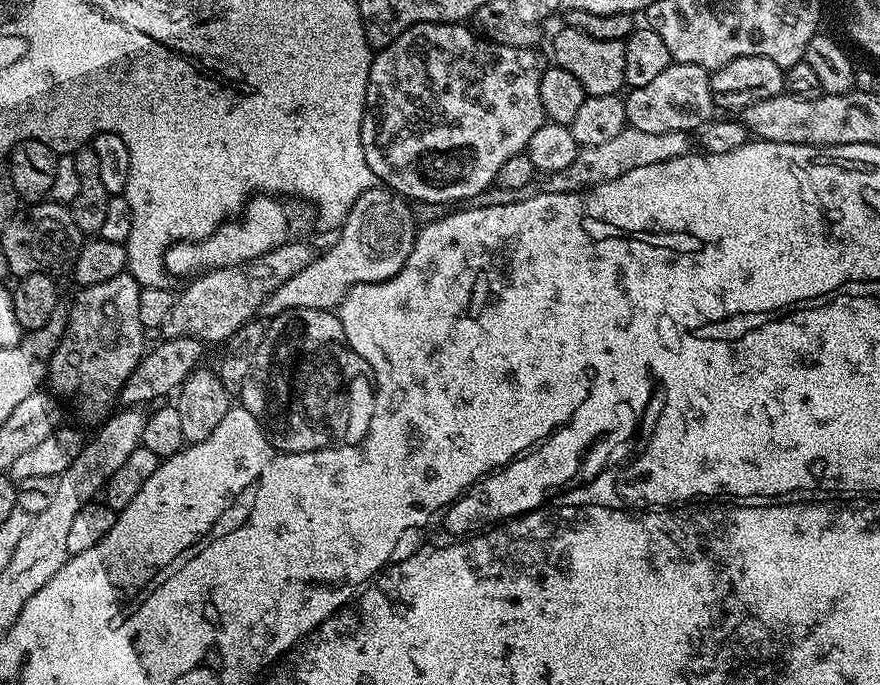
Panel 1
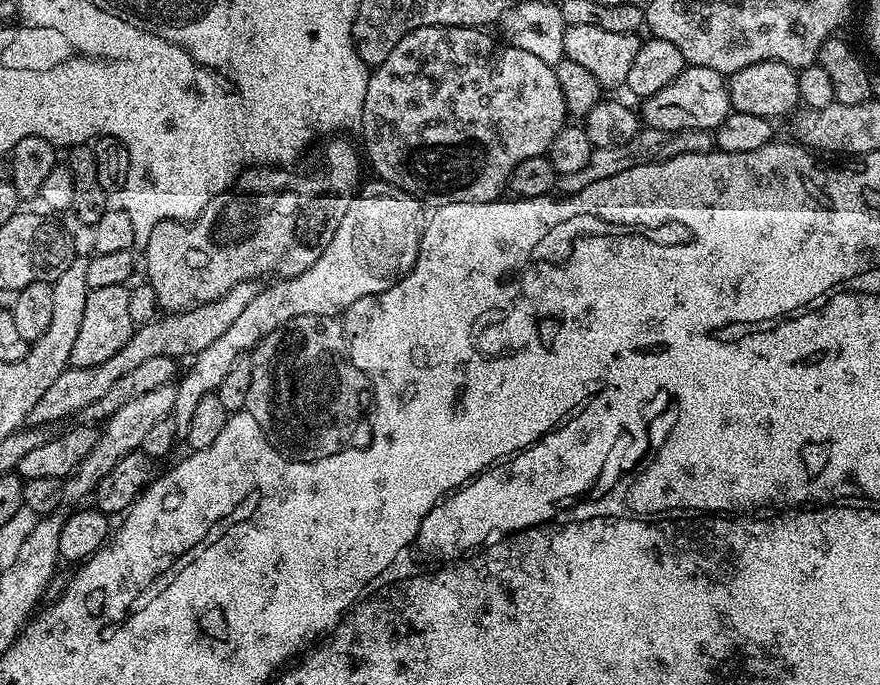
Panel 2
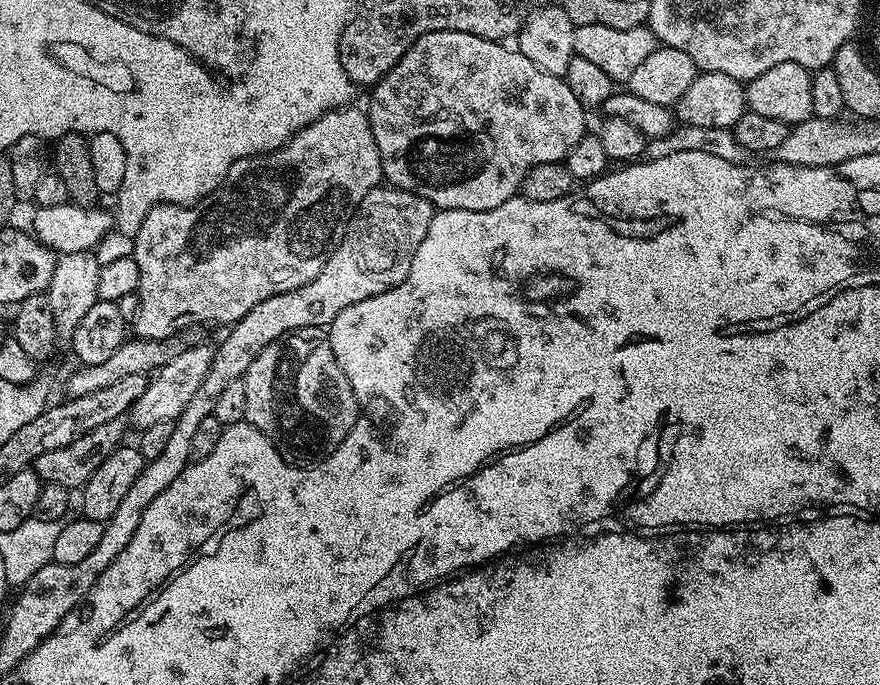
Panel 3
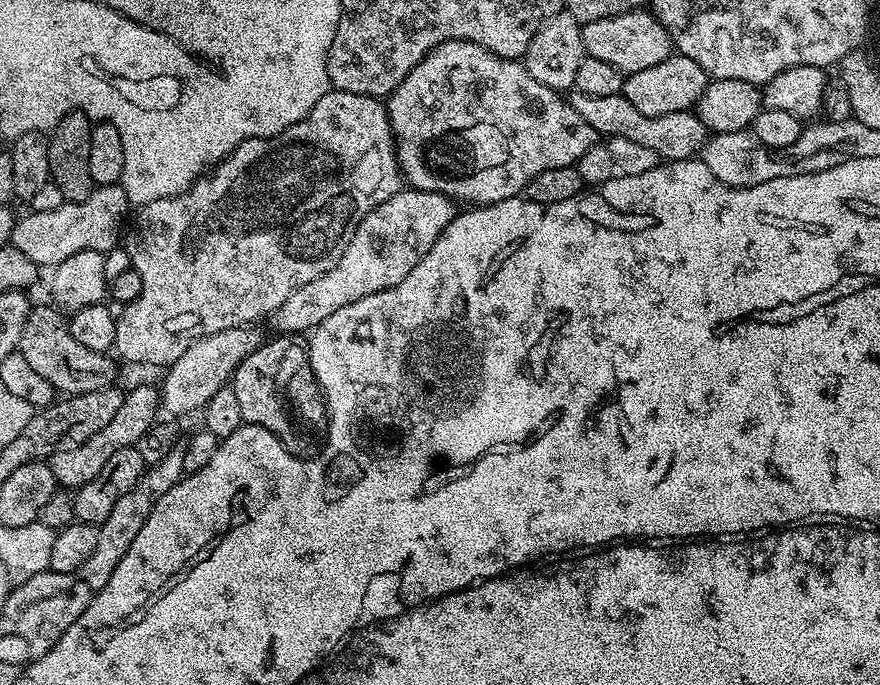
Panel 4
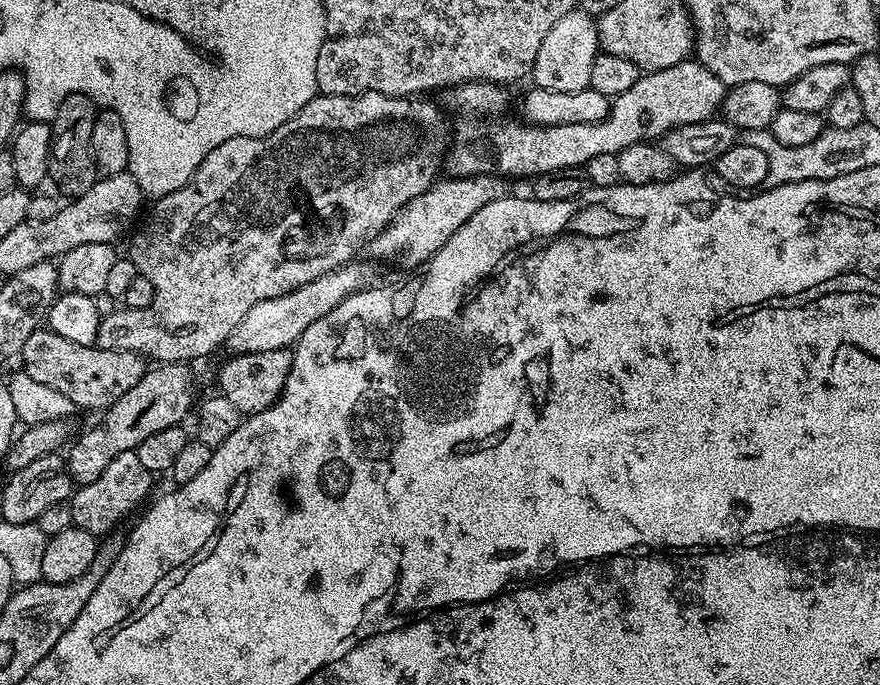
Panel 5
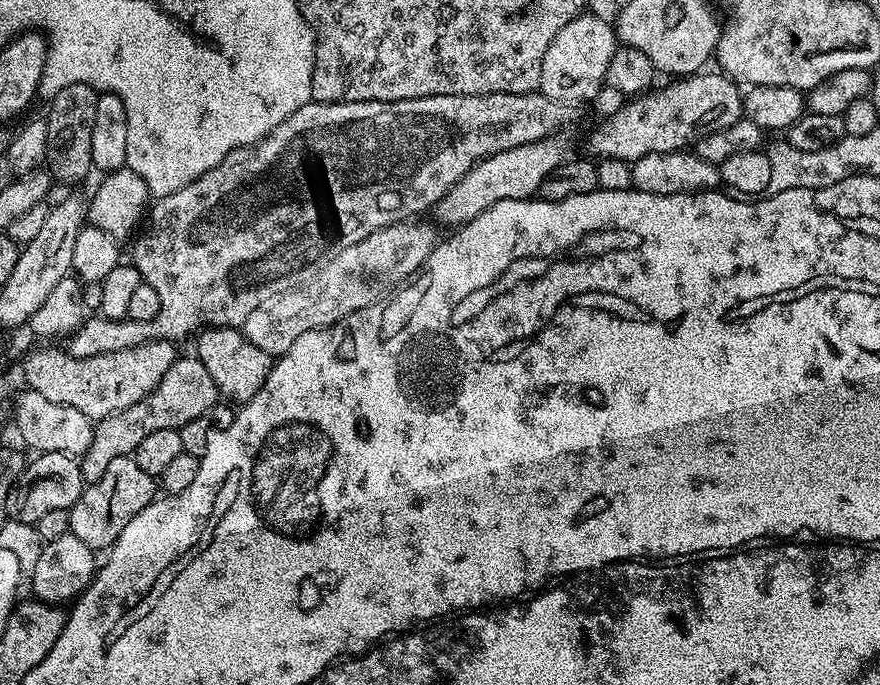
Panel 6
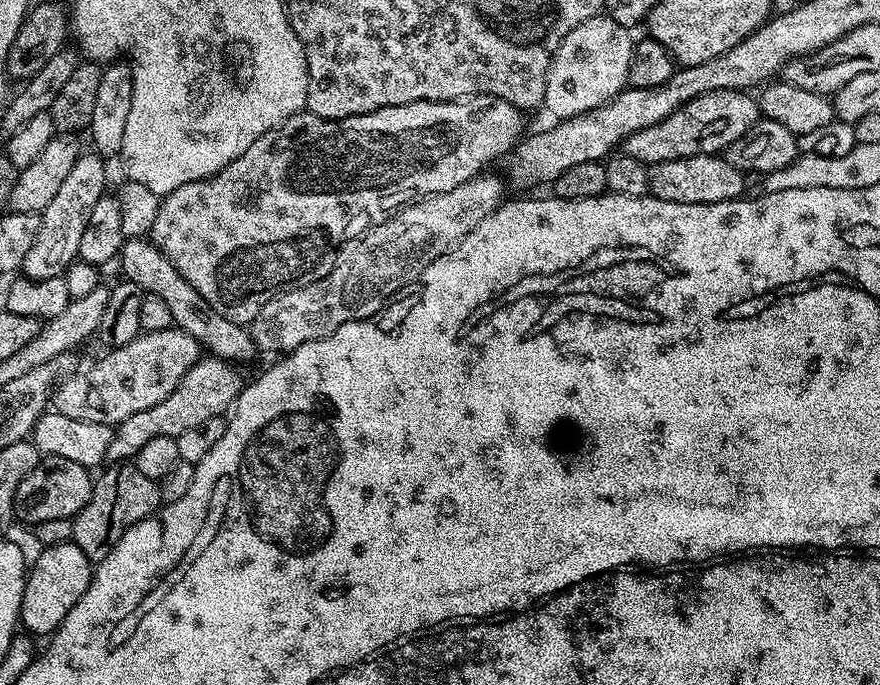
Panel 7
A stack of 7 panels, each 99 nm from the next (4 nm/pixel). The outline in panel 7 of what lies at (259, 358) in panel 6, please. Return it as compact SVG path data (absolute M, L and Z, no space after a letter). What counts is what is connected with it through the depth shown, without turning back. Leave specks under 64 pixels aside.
M128 238L120 248L118 265L124 273L123 279L134 282L143 292L158 294L162 302L172 315L172 323L177 328L181 328L186 334L190 334L198 341L201 349L205 353L211 354L217 360L227 360L229 362L241 362L248 360L252 355L257 355L258 349L252 340L252 333L245 325L230 322L230 318L222 318L218 310L214 310L204 301L202 294L178 274L178 270L163 256L148 238Z

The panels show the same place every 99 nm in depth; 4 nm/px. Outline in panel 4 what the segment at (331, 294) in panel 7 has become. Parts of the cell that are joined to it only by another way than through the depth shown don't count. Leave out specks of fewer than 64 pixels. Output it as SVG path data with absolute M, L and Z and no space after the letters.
M245 326L218 330L218 334L204 336L189 344L186 354L178 358L178 362L169 364L163 373L164 385L159 385L160 407L163 415L168 418L188 416L191 412L199 413L231 381L237 366L241 364L254 350L258 350L262 343L259 327Z

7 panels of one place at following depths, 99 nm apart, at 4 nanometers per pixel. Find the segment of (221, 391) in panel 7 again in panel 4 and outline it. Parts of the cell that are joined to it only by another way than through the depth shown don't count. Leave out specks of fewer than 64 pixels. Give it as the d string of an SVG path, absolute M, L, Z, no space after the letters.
M140 384L137 388L127 389L124 392L122 406L118 406L114 418L110 418L108 425L102 426L98 434L86 438L86 442L58 450L51 456L50 463L57 485L64 490L75 490L86 486L86 482L90 482L90 478L95 478L98 470L106 466L106 462L117 450L126 450L136 446L142 434L146 434L146 430L150 430L150 426L157 423L160 411L160 393L155 387Z

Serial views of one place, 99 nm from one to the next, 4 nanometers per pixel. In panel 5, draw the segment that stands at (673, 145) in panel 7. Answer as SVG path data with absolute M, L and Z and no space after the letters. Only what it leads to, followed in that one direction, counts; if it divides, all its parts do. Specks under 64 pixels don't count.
M689 58L678 62L678 66L666 66L666 70L661 72L649 72L642 74L638 78L638 82L634 82L634 86L630 86L630 90L626 90L626 94L615 97L612 100L612 109L608 112L608 118L603 120L601 124L563 124L562 126L537 126L529 124L527 122L521 122L519 119L516 120L496 120L493 124L484 124L480 128L480 132L484 136L476 136L473 140L460 140L451 145L448 150L447 156L442 161L442 168L449 177L459 178L462 176L482 176L485 174L492 174L501 177L509 178L508 176L528 176L527 178L535 178L546 174L550 170L562 170L563 168L578 168L586 166L590 162L590 158L596 157L598 154L616 154L622 150L626 150L626 146L634 146L641 142L656 142L659 141L660 137L665 136L670 130L674 130L678 126L690 126L694 122L702 122L703 120L713 119L721 111L724 103L724 93L726 86L721 80L714 74L710 74L710 70L706 70L706 66L702 66L699 60L695 58Z

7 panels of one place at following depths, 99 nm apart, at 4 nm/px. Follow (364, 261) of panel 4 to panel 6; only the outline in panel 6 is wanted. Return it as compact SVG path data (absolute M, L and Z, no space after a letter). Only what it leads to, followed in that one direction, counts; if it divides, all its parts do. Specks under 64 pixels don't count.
M567 131L555 132L552 136L542 138L538 142L526 142L526 146L514 146L510 150L502 150L485 160L479 160L475 166L465 174L443 196L434 209L434 215L444 224L463 226L478 218L482 210L494 206L498 202L507 200L531 200L537 195L546 182L548 175L558 166L573 159L576 144L567 136Z

